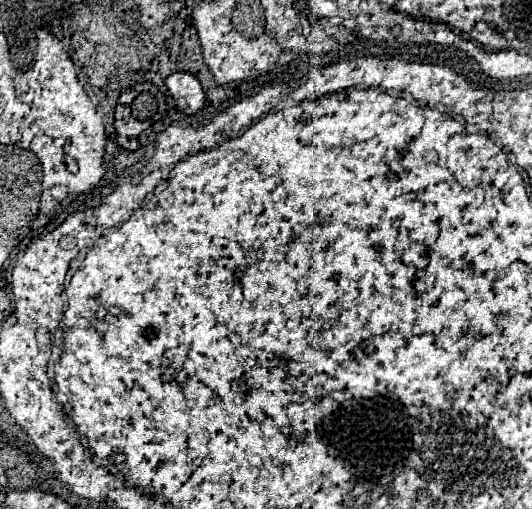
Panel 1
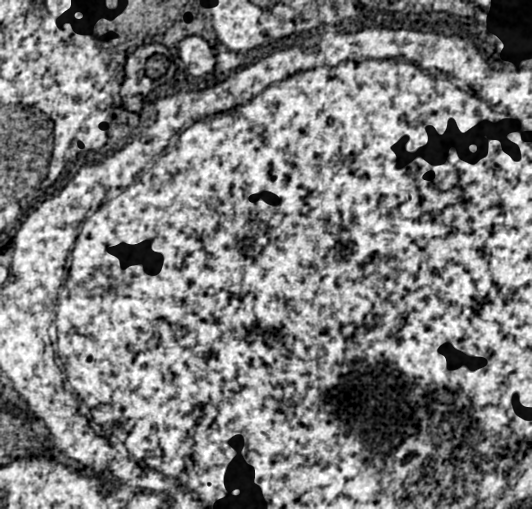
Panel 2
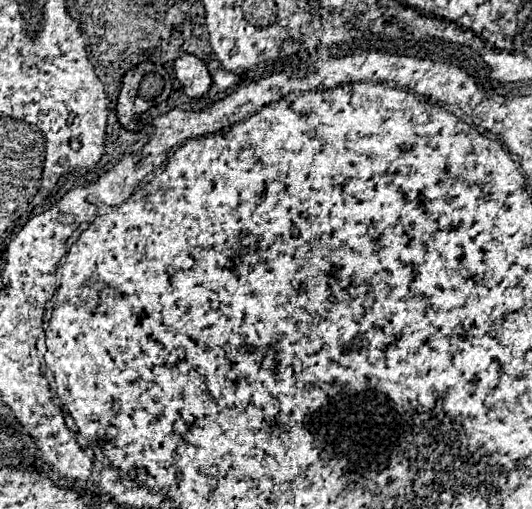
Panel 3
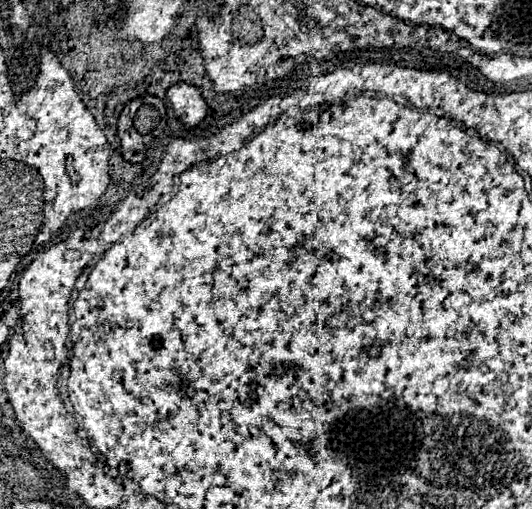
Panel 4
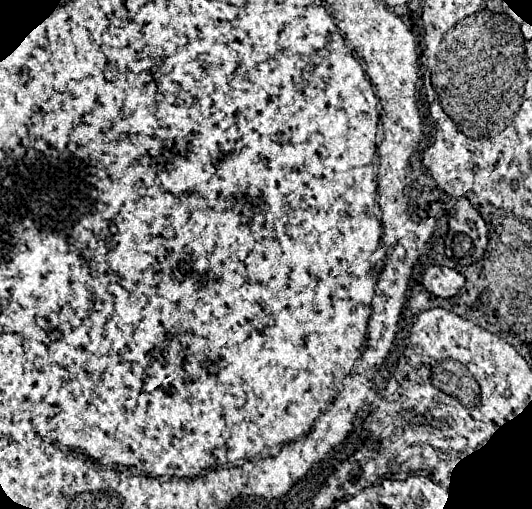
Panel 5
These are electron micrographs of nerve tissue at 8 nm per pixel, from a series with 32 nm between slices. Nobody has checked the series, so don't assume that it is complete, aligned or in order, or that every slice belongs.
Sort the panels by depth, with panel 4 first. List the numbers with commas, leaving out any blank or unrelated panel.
4, 1, 3, 2, 5

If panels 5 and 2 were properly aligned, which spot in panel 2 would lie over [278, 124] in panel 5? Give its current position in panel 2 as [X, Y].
[171, 275]

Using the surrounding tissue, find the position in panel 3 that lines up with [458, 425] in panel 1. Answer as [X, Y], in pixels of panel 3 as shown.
[445, 426]

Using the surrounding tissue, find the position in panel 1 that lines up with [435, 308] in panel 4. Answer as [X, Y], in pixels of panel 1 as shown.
[430, 305]

